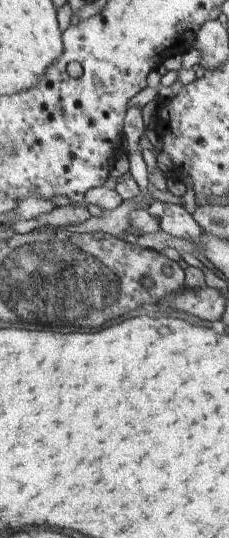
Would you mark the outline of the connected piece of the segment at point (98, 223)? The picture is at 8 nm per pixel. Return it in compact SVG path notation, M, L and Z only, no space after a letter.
M124 200L118 208L111 211L103 211L102 216L99 218L90 217L83 223L65 226L64 230L78 234L108 233L109 235L126 239L127 234L131 231L129 214L136 206L137 202L134 202L134 200Z

